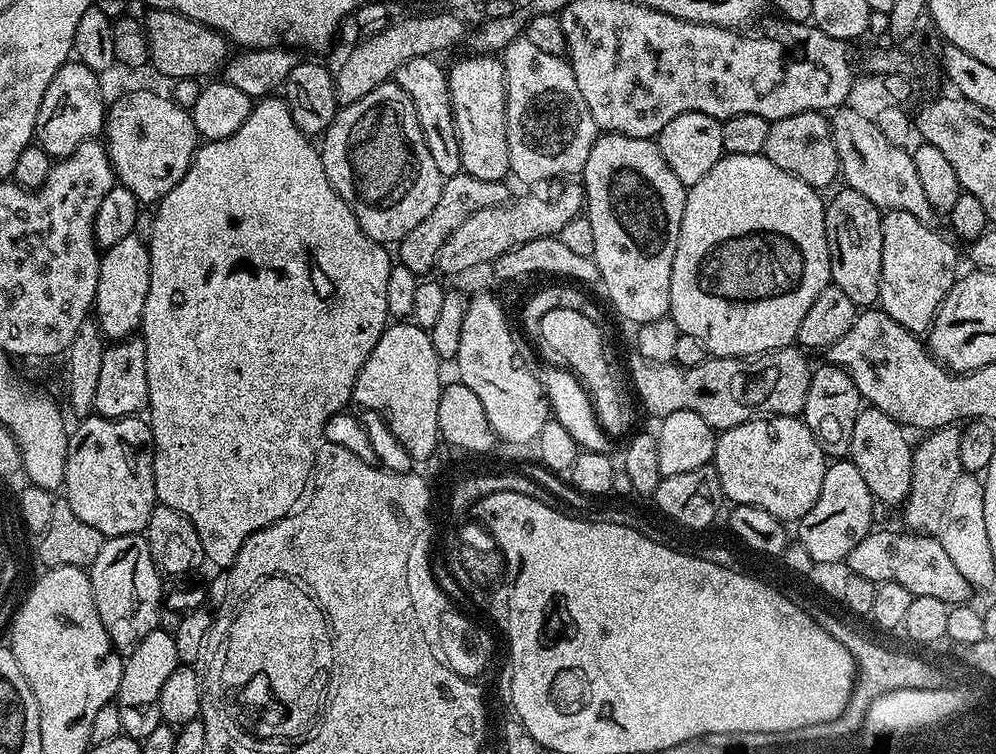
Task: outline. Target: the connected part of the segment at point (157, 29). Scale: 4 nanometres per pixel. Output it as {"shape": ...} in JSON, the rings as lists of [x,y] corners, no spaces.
{"shape":[[[154,8],[147,13],[148,17],[143,17],[142,23],[148,35],[148,59],[151,67],[156,67],[164,76],[172,76],[173,81],[182,80],[188,77],[208,78],[211,72],[219,73],[229,59],[230,41],[221,32],[215,32],[210,26],[202,22],[194,22],[186,18],[181,12],[171,12],[165,8]]]}

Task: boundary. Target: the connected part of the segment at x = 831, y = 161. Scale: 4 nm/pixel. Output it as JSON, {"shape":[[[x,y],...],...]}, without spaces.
{"shape":[[[803,112],[790,118],[773,120],[762,153],[774,166],[802,178],[811,188],[825,190],[840,176],[840,163],[832,141],[832,125],[823,112]]]}

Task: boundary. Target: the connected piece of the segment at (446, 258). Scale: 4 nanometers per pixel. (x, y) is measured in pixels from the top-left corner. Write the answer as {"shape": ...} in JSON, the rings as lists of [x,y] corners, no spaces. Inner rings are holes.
{"shape":[[[583,183],[561,184],[564,185],[549,196],[524,196],[521,200],[513,199],[497,208],[487,208],[478,210],[478,214],[470,214],[470,218],[466,218],[466,222],[462,222],[462,226],[458,226],[458,230],[454,230],[450,238],[446,238],[436,259],[436,268],[448,276],[456,276],[459,272],[468,272],[471,268],[478,267],[479,264],[491,265],[502,254],[534,238],[559,237],[562,226],[581,215],[586,208]]]}

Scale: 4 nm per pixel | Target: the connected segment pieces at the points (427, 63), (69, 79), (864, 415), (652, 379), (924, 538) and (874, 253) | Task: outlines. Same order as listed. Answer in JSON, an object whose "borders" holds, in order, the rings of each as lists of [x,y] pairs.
{"borders":[[[[423,56],[410,58],[406,66],[397,70],[394,83],[406,94],[410,94],[410,102],[414,102],[414,110],[418,114],[418,122],[422,126],[422,134],[426,138],[426,146],[430,150],[430,158],[434,158],[434,166],[438,166],[441,176],[447,178],[457,176],[461,172],[462,154],[458,148],[458,134],[454,126],[454,114],[448,89],[448,73],[439,59]]],[[[79,62],[63,64],[50,78],[36,119],[35,143],[51,158],[74,154],[82,142],[99,137],[106,128],[106,100],[100,89],[101,77]]],[[[861,407],[854,422],[854,438],[850,438],[848,456],[852,464],[858,466],[858,474],[862,474],[866,486],[870,486],[873,501],[900,506],[910,494],[913,445],[908,444],[904,435],[906,432],[900,423],[882,410]]],[[[789,346],[773,352],[763,352],[761,356],[718,356],[704,360],[693,368],[682,368],[675,362],[654,364],[650,360],[633,359],[632,384],[636,387],[636,396],[644,403],[644,408],[655,418],[663,418],[678,410],[690,410],[698,414],[714,430],[733,428],[747,420],[762,416],[799,417],[804,410],[804,399],[810,386],[812,368],[799,347]]],[[[873,530],[868,533],[854,550],[850,550],[846,561],[847,571],[854,576],[861,576],[875,584],[898,582],[898,586],[906,586],[913,596],[938,598],[949,606],[967,604],[973,598],[974,586],[950,562],[950,554],[940,545],[939,539],[932,534],[913,534],[904,532],[879,532]]],[[[845,187],[844,192],[827,201],[824,209],[824,225],[830,254],[831,283],[838,286],[857,306],[872,306],[880,299],[882,278],[882,212],[854,189]]]]}

